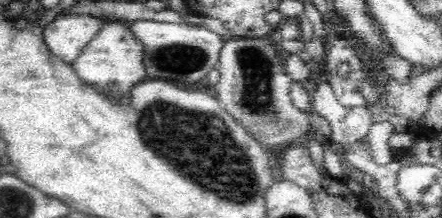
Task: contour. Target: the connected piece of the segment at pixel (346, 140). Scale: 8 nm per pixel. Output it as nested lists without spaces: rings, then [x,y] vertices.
[[[328,82],[317,85],[310,95],[311,109],[324,117],[331,125],[331,136],[326,141],[342,147],[344,156],[352,151],[353,145],[367,135],[370,119],[366,107],[346,107],[337,102]]]

